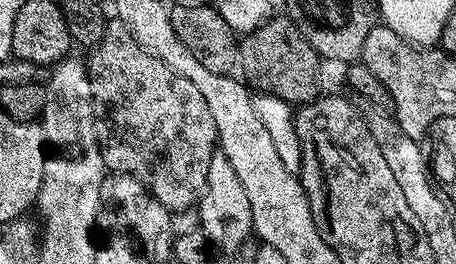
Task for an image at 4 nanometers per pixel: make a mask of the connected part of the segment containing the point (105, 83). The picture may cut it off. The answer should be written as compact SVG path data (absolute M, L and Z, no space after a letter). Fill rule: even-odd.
M116 18L110 19L106 23L103 38L95 47L88 49L87 56L89 56L89 60L87 59L89 78L94 83L93 115L97 125L97 141L101 147L106 169L110 173L126 172L127 175L134 176L139 183L146 184L149 187L148 195L152 199L159 201L164 208L169 209L174 214L184 212L186 208L194 207L206 191L207 185L205 183L209 180L209 167L213 164L213 152L215 156L215 145L218 143L215 118L211 118L211 110L207 106L203 94L199 94L199 89L195 87L195 82L183 78L178 72L166 66L159 58L152 56L146 48L141 48L139 42L135 42L135 38L129 33L129 27Z

